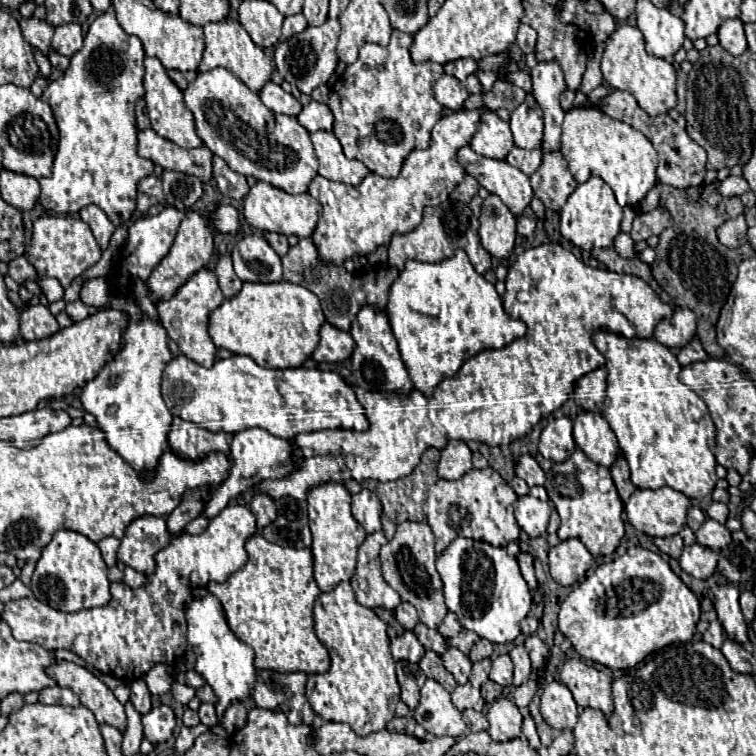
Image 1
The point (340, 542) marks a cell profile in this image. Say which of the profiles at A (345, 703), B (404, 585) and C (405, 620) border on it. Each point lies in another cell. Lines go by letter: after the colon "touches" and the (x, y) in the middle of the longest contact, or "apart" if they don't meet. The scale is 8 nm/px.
A: touches (336, 586)
B: apart
C: apart

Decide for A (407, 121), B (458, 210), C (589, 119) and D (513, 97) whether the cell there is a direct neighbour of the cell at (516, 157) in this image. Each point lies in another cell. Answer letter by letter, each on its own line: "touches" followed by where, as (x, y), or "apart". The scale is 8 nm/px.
A: apart
B: apart
C: apart
D: apart

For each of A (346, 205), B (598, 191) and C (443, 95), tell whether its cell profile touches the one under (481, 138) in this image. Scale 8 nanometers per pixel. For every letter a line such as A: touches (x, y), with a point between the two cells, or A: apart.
A: touches (478, 126)
B: apart
C: apart

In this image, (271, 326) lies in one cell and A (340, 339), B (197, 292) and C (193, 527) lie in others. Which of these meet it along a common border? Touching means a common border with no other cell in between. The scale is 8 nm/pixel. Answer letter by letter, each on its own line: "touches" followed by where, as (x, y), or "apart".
A: touches (318, 340)
B: touches (209, 323)
C: apart

